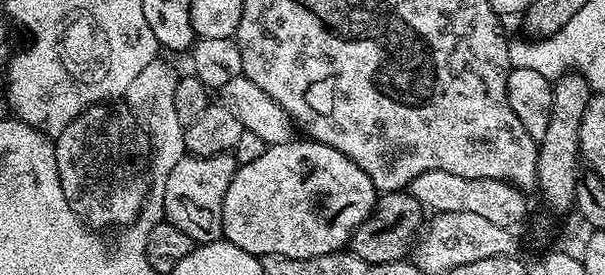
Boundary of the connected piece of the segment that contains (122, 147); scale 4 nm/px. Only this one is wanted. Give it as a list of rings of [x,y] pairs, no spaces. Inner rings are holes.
[[[98,105],[79,113],[67,129],[55,136],[53,144],[63,197],[67,197],[78,219],[94,229],[128,227],[137,220],[149,193],[147,156],[151,140],[139,129],[138,120],[132,114],[113,115],[109,107],[112,106]]]

